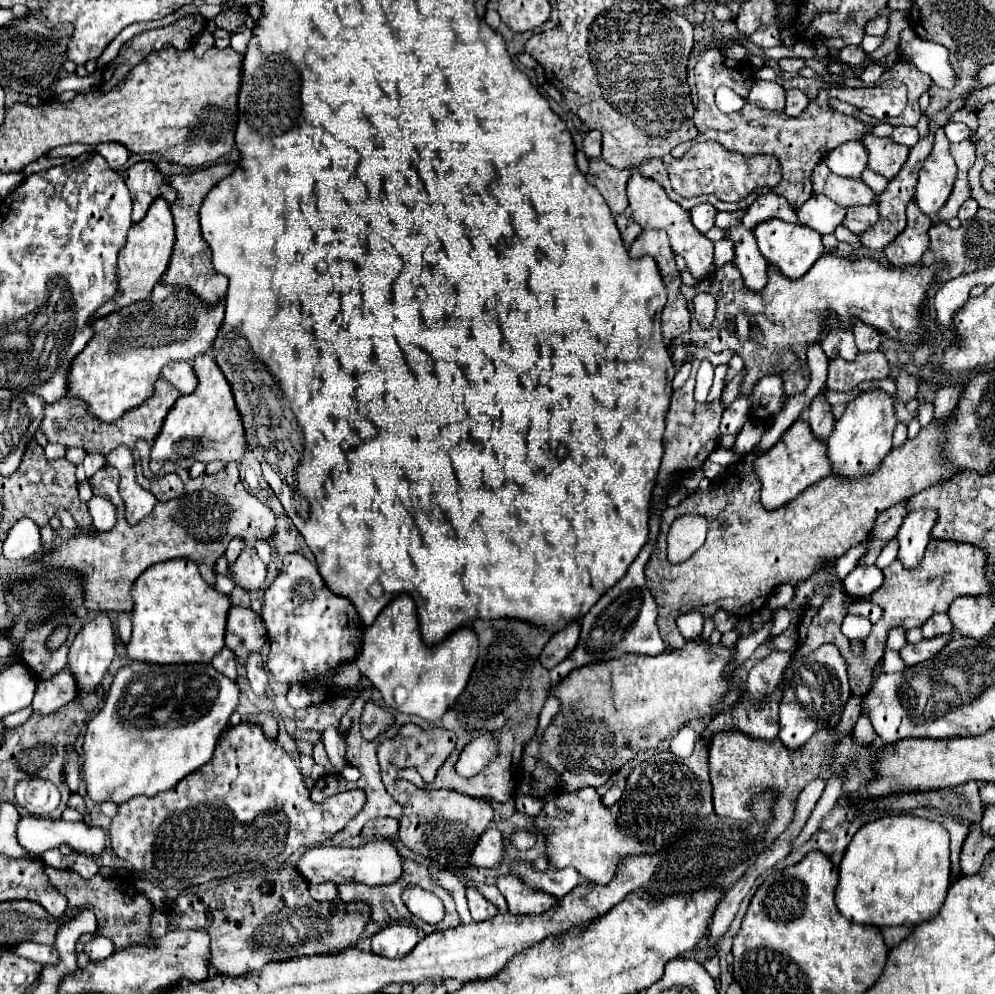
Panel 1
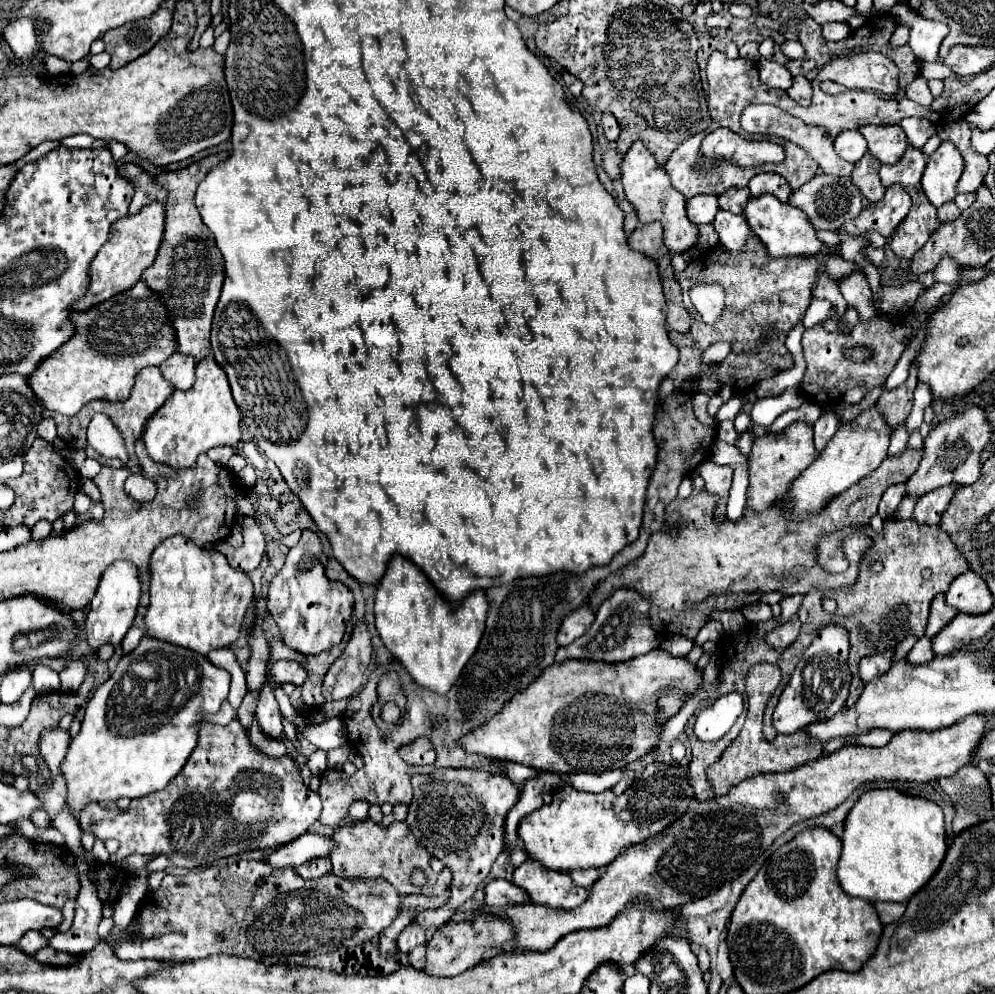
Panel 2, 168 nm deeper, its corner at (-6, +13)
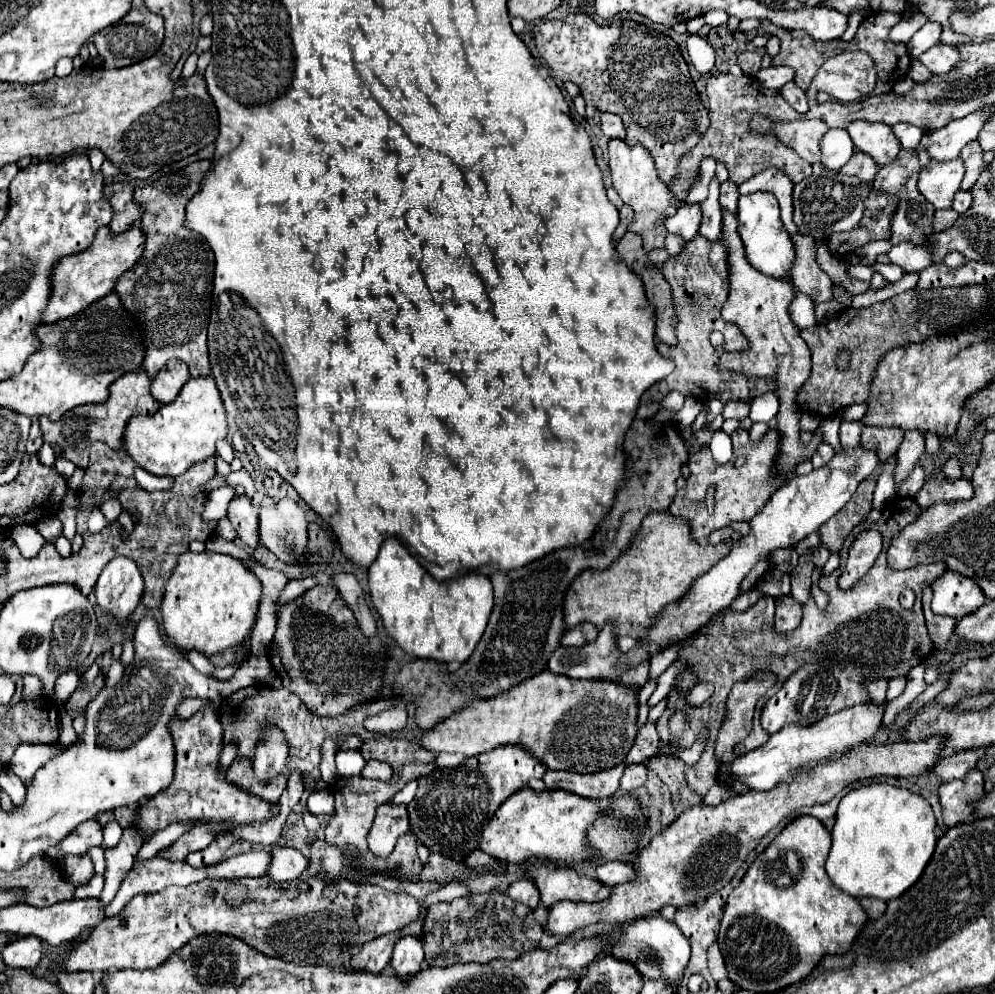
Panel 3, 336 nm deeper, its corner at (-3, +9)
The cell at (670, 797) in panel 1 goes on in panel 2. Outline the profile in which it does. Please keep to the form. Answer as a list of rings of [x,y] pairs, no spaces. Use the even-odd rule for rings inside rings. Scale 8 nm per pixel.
[[[652,763],[622,795],[614,795],[612,789],[602,793],[586,793],[572,787],[556,791],[550,805],[542,805],[520,821],[518,837],[530,859],[542,861],[546,869],[564,873],[568,869],[602,869],[608,867],[624,847],[644,843],[664,831],[686,813],[692,799],[694,791],[688,783],[688,767]]]

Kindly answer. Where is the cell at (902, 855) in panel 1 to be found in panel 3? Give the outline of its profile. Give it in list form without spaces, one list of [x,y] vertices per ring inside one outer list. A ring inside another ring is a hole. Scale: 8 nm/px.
[[[877,783],[853,789],[839,803],[837,821],[831,831],[833,847],[825,869],[831,881],[853,897],[897,899],[927,867],[937,845],[935,827],[933,809],[921,795]]]

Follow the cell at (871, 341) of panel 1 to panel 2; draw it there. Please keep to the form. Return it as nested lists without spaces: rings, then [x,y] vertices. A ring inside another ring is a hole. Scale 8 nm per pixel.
[[[860,271],[850,273],[848,277],[842,277],[838,281],[838,285],[840,285],[840,291],[842,291],[846,303],[852,305],[860,313],[860,319],[876,317],[876,309],[872,307],[872,301],[870,301],[872,299],[870,285]]]

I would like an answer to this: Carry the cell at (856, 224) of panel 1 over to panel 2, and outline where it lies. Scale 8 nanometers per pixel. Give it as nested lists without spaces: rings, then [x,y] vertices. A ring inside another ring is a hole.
[[[866,153],[860,163],[854,165],[854,171],[852,171],[852,181],[854,185],[860,187],[864,199],[868,201],[880,201],[884,197],[884,185],[880,183],[880,177],[878,177],[878,169],[880,169],[880,161],[876,157],[872,157],[870,153]]]

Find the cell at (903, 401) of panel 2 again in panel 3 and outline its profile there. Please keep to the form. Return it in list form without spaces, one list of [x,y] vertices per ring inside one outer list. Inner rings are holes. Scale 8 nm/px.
[[[869,425],[869,427],[863,427],[863,433],[861,433],[861,443],[869,445],[869,449],[875,449],[881,461],[891,457],[901,445],[901,441],[903,441],[903,431],[899,427]]]

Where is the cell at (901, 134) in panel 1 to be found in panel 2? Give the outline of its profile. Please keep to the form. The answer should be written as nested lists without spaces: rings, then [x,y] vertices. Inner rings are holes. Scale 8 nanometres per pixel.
[[[906,117],[904,121],[900,121],[900,127],[904,129],[908,141],[912,147],[924,147],[924,143],[936,135],[936,127],[928,121],[928,119],[922,119],[922,117]]]

